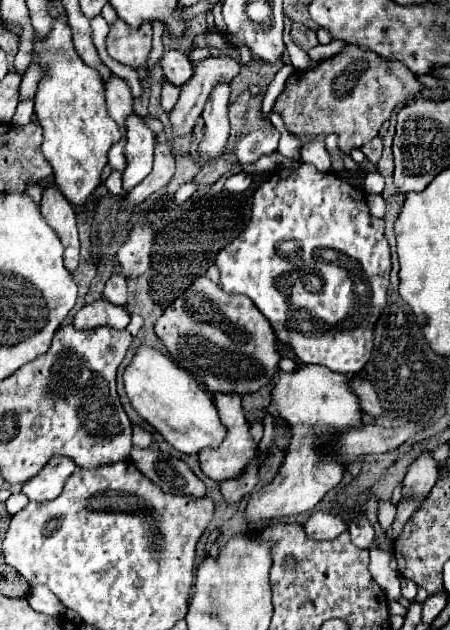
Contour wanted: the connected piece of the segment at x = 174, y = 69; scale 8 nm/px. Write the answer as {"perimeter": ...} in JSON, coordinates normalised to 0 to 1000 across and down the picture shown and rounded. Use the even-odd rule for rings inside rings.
{"perimeter":[[[378,79],[360,92],[360,111],[364,111],[369,130],[378,130],[378,133],[387,133],[396,140],[409,137],[427,124],[427,117],[431,117],[427,108],[431,105],[422,102],[418,89],[396,83],[396,79]]]}

